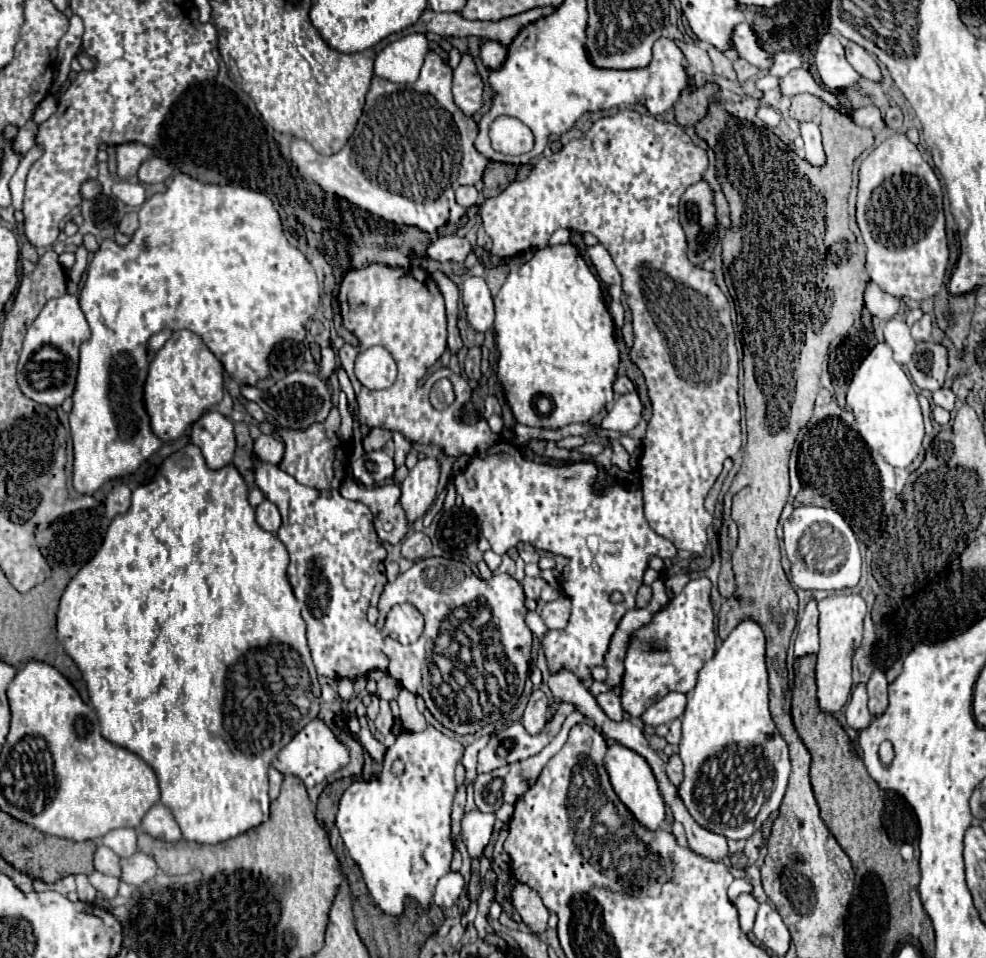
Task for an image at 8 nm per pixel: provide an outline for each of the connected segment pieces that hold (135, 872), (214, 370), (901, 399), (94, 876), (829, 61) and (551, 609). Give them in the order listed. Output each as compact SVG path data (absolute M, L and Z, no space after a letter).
M136 852L130 858L122 858L122 882L140 886L140 884L152 880L156 876L156 872L158 872L158 866L156 866L154 858L144 852Z
M190 330L174 332L172 338L150 360L144 382L144 408L150 416L150 430L160 440L176 440L190 424L222 400L222 364L206 348L200 336Z
M884 342L876 344L860 364L858 372L850 382L846 404L854 412L858 434L890 466L908 468L914 462L924 438L922 412L910 378L892 358L892 350Z
M92 872L92 874L88 876L88 880L90 880L90 884L92 884L98 892L102 892L102 894L106 896L106 900L116 898L116 894L118 894L118 886L120 886L120 880L118 880L118 878L102 876L100 872Z
M826 34L820 44L814 58L814 64L818 68L818 74L828 90L846 90L852 82L856 82L860 76L854 72L854 68L848 64L844 56L844 46L834 34Z
M560 596L558 600L548 602L540 616L548 628L564 628L570 616L570 600L566 596Z

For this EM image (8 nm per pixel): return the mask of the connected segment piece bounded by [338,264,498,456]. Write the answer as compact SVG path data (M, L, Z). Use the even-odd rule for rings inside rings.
M370 264L370 268L350 270L344 276L338 302L342 308L344 328L352 332L360 342L358 348L344 344L338 350L340 364L350 376L358 402L358 420L354 422L354 434L366 436L372 428L386 428L390 432L402 432L410 442L440 446L446 456L474 456L498 442L498 436L492 434L486 420L480 420L474 426L462 422L464 404L472 396L470 386L462 376L444 370L444 374L432 374L430 378L430 386L442 376L450 378L450 382L454 384L456 402L446 410L432 408L428 400L430 390L426 390L426 386L420 386L420 380L424 378L426 370L446 350L444 300L432 278L420 280L410 268L386 268L382 264ZM376 344L392 352L392 358L398 366L396 382L386 390L368 390L354 376L354 358L358 356L358 352Z

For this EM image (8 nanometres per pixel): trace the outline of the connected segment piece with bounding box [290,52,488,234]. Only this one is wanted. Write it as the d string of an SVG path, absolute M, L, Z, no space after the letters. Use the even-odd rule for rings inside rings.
M428 52L428 54L426 54L426 60L424 60L424 66L422 66L422 70L420 70L420 76L418 76L418 80L416 80L414 84L392 84L392 82L382 80L382 78L378 78L378 76L372 80L372 88L370 88L370 92L368 92L368 96L366 96L364 114L362 114L362 118L358 120L358 126L356 126L354 134L350 136L348 144L346 144L338 154L322 156L322 154L318 154L306 140L294 138L294 140L290 142L290 156L292 156L294 164L296 164L296 168L300 170L300 174L302 174L304 178L310 178L312 182L320 184L322 190L326 190L326 192L330 192L330 194L336 194L336 196L340 196L340 198L346 198L348 202L352 202L352 204L356 204L356 206L360 206L360 208L364 208L364 210L368 210L368 212L384 218L386 222L394 222L394 224L400 224L400 226L416 226L416 228L420 228L420 230L426 232L426 234L436 234L438 228L442 228L442 226L448 224L448 198L446 198L444 192L446 192L448 188L454 190L454 188L458 188L458 186L466 186L466 184L472 186L472 184L476 184L476 182L482 178L484 168L486 168L486 164L488 164L488 160L474 148L474 136L478 134L478 126L476 126L476 122L474 122L470 116L464 116L462 112L458 112L458 106L454 104L454 100L452 100L452 96L450 96L450 84L452 84L452 68L450 68L438 54Z

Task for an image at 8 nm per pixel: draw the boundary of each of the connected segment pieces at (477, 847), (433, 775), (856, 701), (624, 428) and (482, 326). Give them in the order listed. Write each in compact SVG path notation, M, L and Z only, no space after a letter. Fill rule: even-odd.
M466 812L462 820L462 842L468 848L470 858L482 858L484 848L490 842L492 828L494 828L494 814L484 812Z
M426 726L424 732L400 732L396 736L396 742L386 750L384 756L384 770L380 778L370 782L354 782L340 800L340 810L336 816L336 826L340 830L340 836L352 856L352 860L360 866L362 878L368 886L368 892L374 900L374 904L390 916L400 916L404 898L412 896L422 904L422 908L428 908L432 904L434 886L438 878L450 872L452 862L452 840L450 840L450 812L452 812L452 800L456 796L456 780L454 780L454 768L460 762L464 754L464 746L458 740L452 740L438 732L434 726ZM394 758L400 758L404 762L404 774L394 776L390 772Z
M858 684L852 692L852 700L846 708L846 722L850 728L854 730L864 730L870 726L872 718L870 718L870 712L868 712L868 694L866 694L866 686L864 684Z
M636 392L622 394L602 420L602 428L626 434L640 422L640 418L642 418L642 404L638 394Z
M468 278L462 290L468 322L476 332L486 332L494 324L494 302L484 278Z

